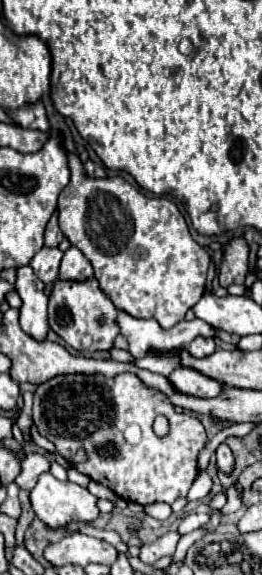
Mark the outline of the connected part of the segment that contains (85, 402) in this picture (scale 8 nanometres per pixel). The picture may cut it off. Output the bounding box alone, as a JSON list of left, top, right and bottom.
[33,372,207,504]

